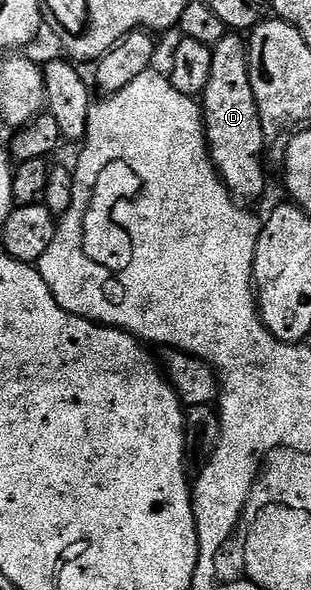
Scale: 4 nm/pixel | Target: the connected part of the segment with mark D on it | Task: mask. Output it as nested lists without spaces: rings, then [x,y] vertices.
[[[229,31],[222,39],[213,46],[211,58],[213,59],[213,67],[209,67],[209,83],[205,87],[205,91],[201,94],[201,108],[203,111],[203,124],[207,131],[207,154],[211,156],[211,162],[215,165],[219,177],[225,183],[225,187],[230,191],[232,197],[240,203],[251,203],[247,201],[259,201],[263,197],[263,192],[267,189],[267,177],[263,174],[263,161],[259,156],[263,153],[263,141],[265,142],[265,134],[263,124],[259,118],[257,111],[257,99],[253,99],[253,83],[249,83],[249,63],[247,62],[247,41],[244,40],[238,32]]]

